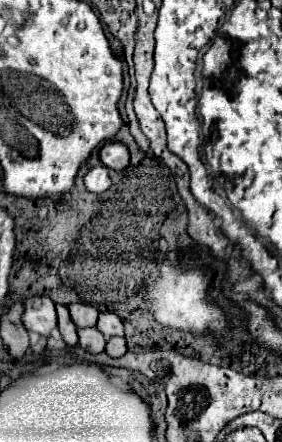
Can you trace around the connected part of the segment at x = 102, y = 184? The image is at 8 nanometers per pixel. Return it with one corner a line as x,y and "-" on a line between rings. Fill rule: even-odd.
93,166
87,174
85,174
85,186
89,192
101,194
111,186
109,180
109,170
105,166

